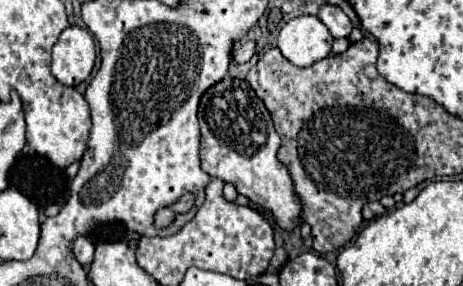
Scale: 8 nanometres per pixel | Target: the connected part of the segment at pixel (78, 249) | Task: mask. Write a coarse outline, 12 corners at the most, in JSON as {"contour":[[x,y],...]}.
{"contour":[[87,238],[73,242],[73,254],[87,270],[93,262],[95,246]]}

